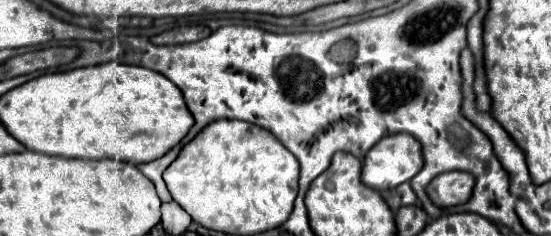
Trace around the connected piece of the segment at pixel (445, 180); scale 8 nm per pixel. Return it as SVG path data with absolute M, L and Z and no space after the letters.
M448 171L428 185L428 195L438 207L462 205L472 197L476 179L464 171Z

